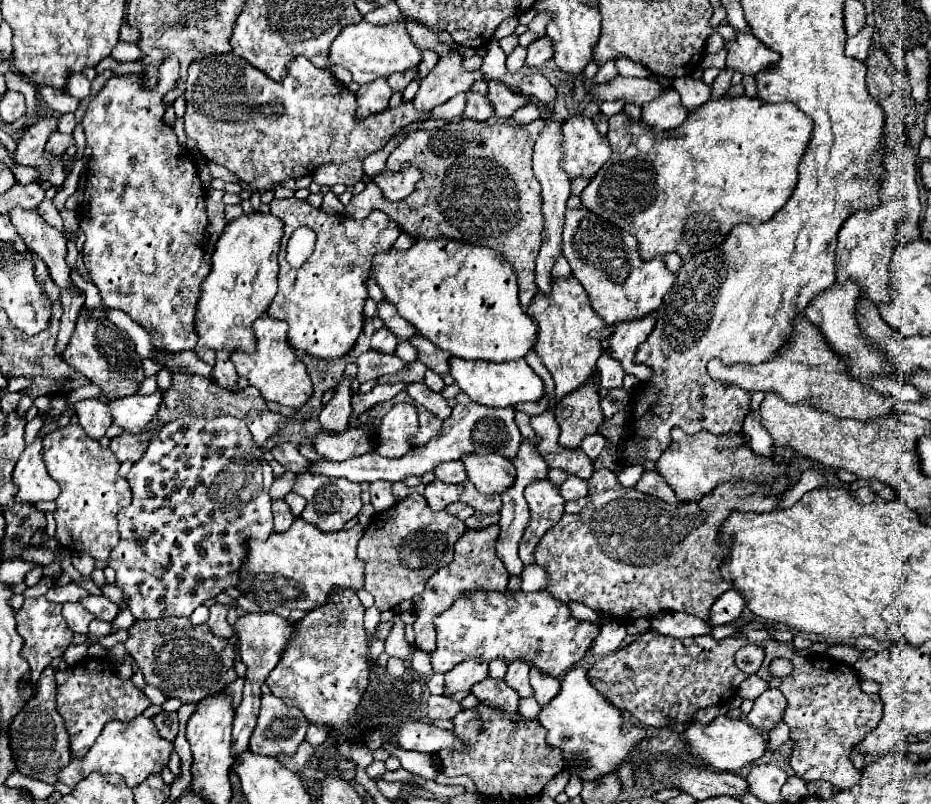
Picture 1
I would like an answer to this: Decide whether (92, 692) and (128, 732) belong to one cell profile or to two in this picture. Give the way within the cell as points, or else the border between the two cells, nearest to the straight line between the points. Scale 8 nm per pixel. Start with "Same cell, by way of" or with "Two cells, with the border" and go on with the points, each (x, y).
Two cells, with the border (71, 757), (84, 757), (90, 750), (90, 747), (97, 742), (97, 738), (102, 734), (104, 727), (110, 721), (116, 720), (129, 723), (142, 714)

